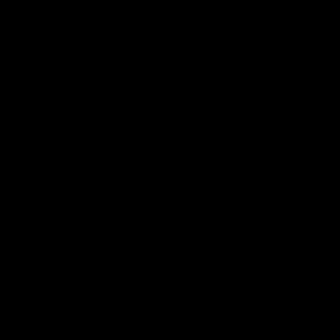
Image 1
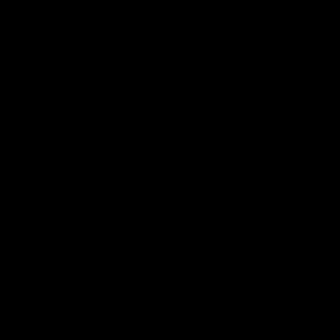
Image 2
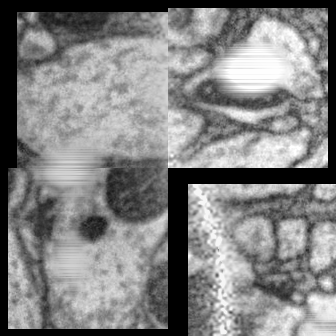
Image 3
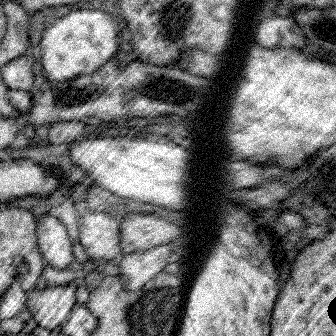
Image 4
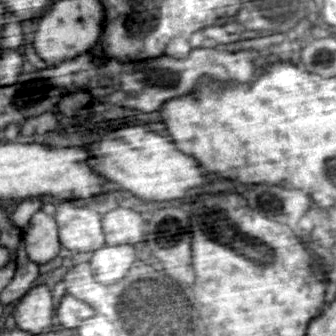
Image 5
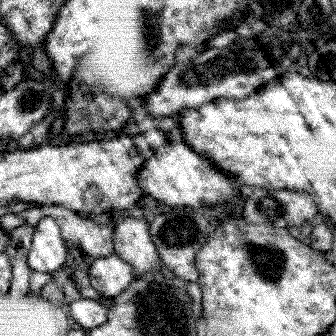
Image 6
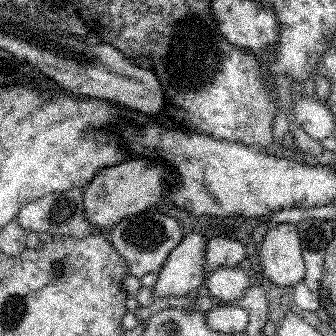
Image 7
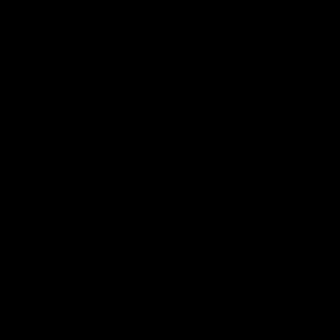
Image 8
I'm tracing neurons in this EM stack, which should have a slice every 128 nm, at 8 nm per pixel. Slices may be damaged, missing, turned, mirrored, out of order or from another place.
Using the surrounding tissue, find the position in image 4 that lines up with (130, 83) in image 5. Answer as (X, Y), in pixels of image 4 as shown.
(164, 100)

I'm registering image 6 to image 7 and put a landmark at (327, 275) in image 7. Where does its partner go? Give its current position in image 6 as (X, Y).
(8, 275)

